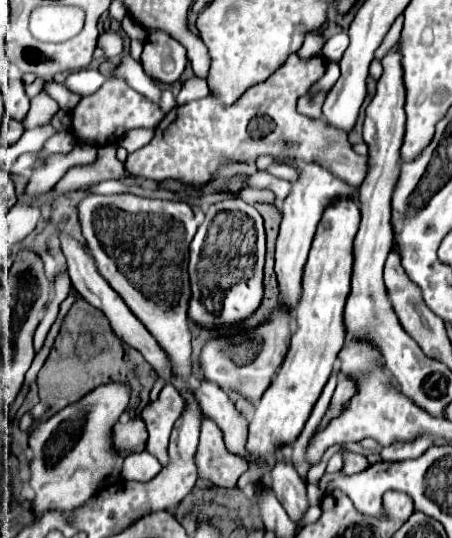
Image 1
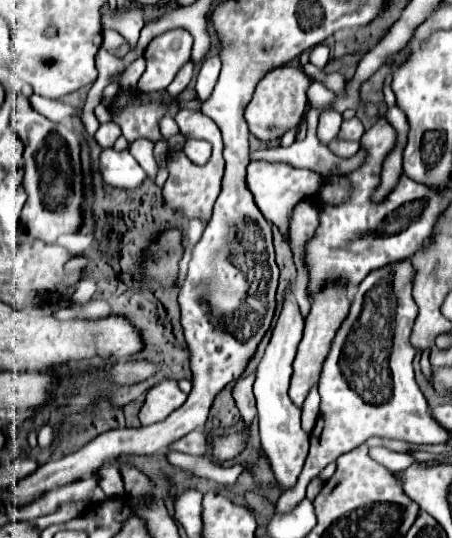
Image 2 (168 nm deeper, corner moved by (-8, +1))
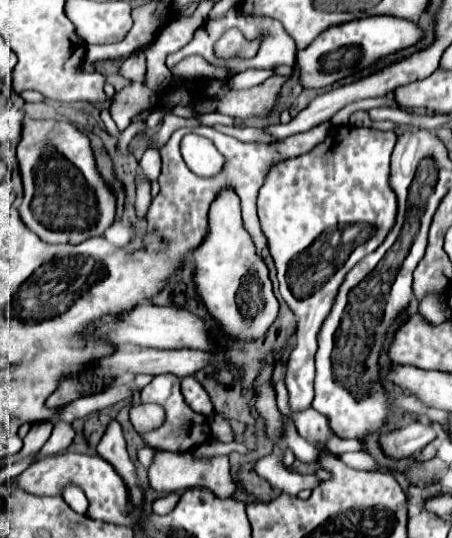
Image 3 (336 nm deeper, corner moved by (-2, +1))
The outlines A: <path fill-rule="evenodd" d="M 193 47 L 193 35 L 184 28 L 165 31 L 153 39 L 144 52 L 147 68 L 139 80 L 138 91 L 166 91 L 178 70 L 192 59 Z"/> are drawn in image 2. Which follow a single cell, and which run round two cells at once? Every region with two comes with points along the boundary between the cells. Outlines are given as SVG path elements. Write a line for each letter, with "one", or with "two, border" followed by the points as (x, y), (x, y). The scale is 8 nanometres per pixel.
A: one

